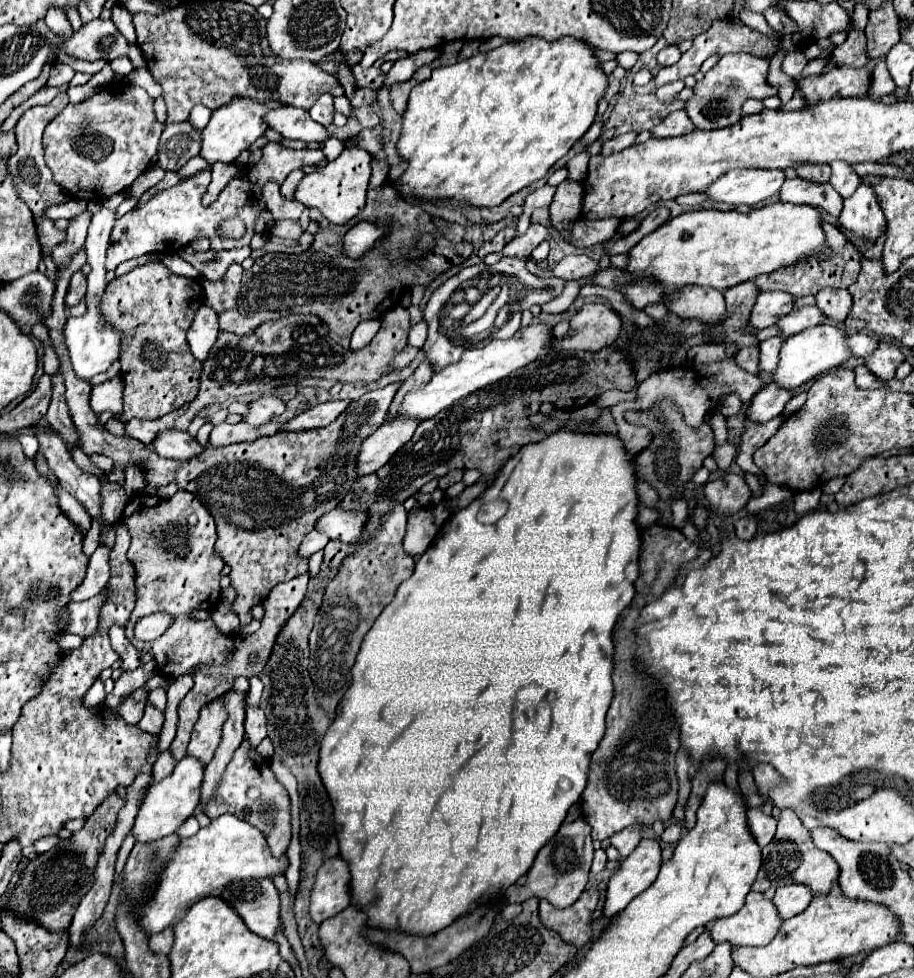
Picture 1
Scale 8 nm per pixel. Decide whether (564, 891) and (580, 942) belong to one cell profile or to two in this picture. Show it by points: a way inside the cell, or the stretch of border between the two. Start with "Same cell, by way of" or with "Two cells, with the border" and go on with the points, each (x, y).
Two cells, with the border (539, 899), (548, 900), (552, 906), (559, 909), (567, 908), (574, 904), (586, 889)

